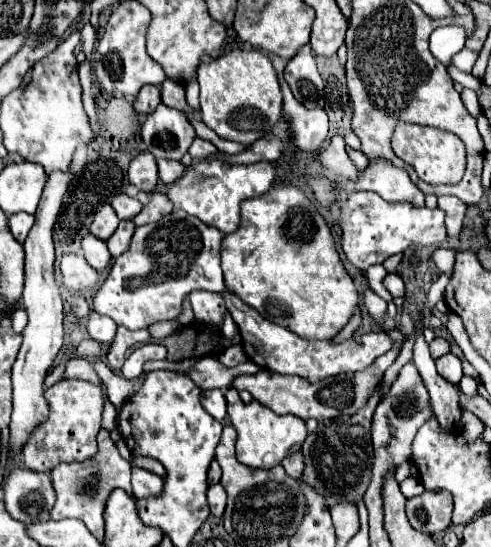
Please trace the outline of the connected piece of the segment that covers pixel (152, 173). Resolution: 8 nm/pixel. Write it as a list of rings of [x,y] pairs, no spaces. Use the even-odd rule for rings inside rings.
[[[140,152],[128,168],[130,182],[138,186],[144,192],[152,192],[158,182],[158,168],[156,168],[156,158],[148,152]]]

